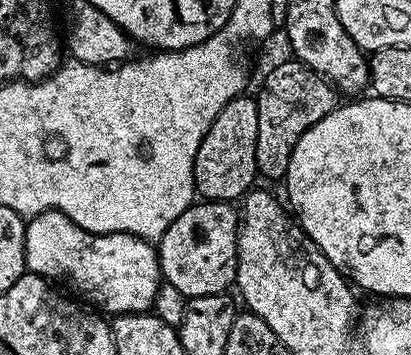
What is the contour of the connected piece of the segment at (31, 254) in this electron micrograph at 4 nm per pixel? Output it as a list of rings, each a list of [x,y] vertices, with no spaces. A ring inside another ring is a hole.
[[[53,211],[31,217],[24,233],[24,262],[27,271],[57,285],[65,284],[73,288],[81,301],[89,300],[93,309],[105,313],[147,312],[151,309],[162,277],[160,257],[149,241],[130,234],[87,232],[66,218],[66,214]]]

